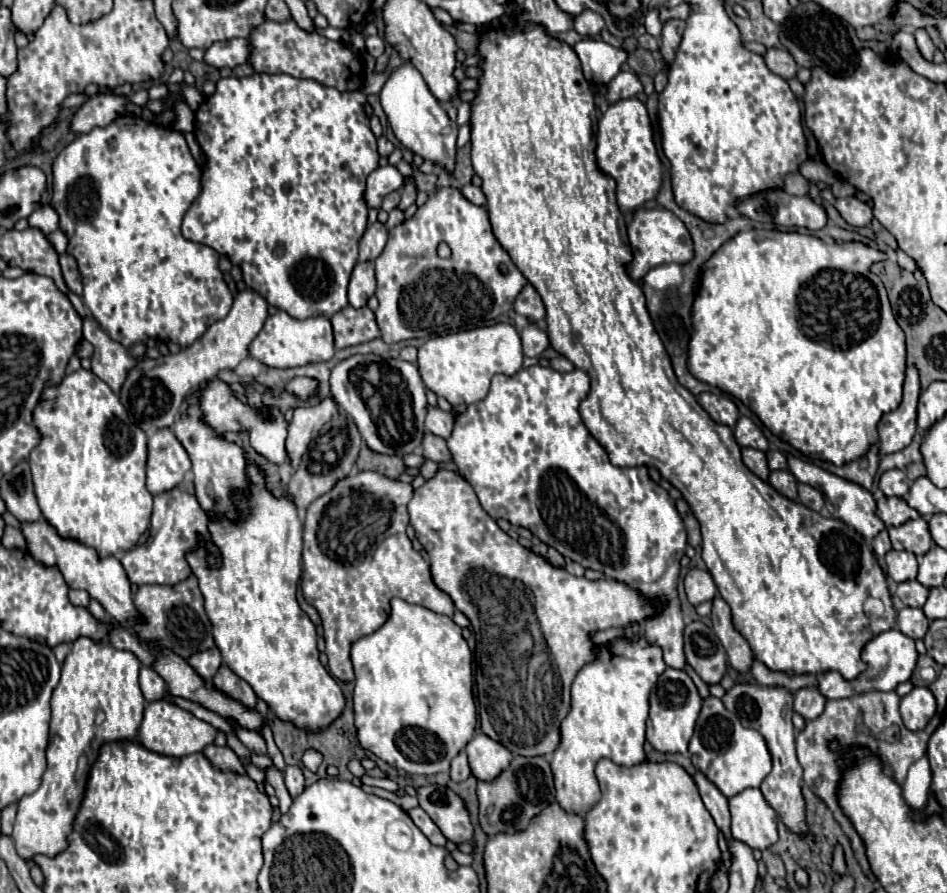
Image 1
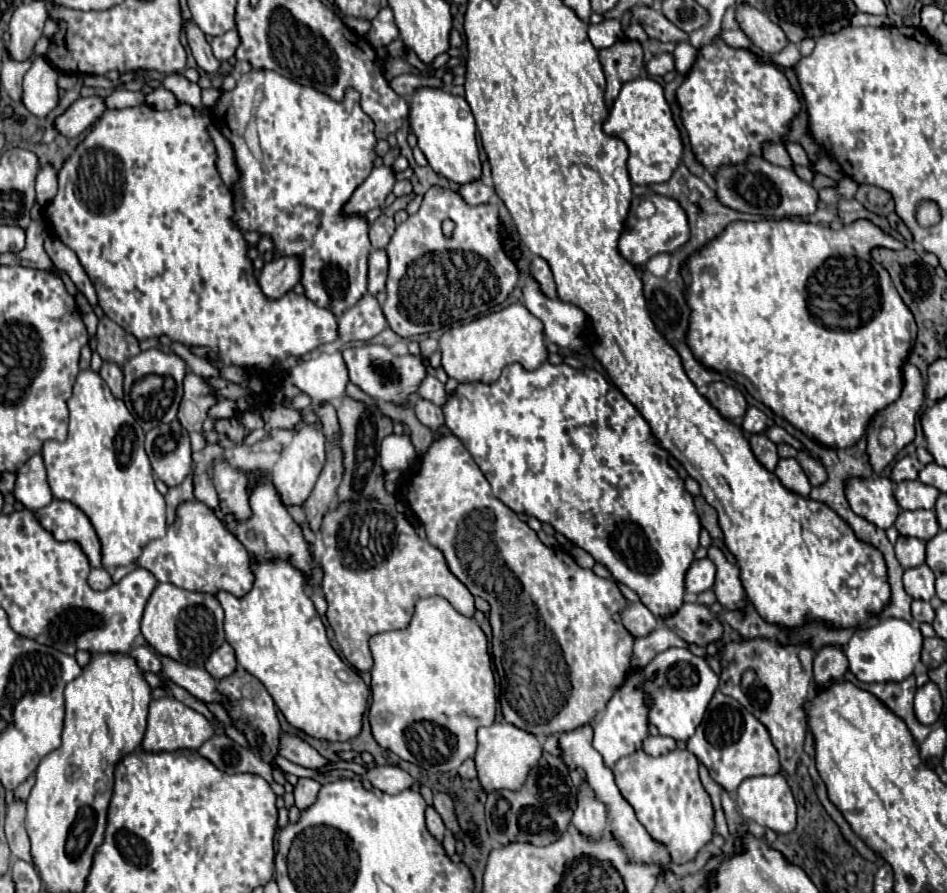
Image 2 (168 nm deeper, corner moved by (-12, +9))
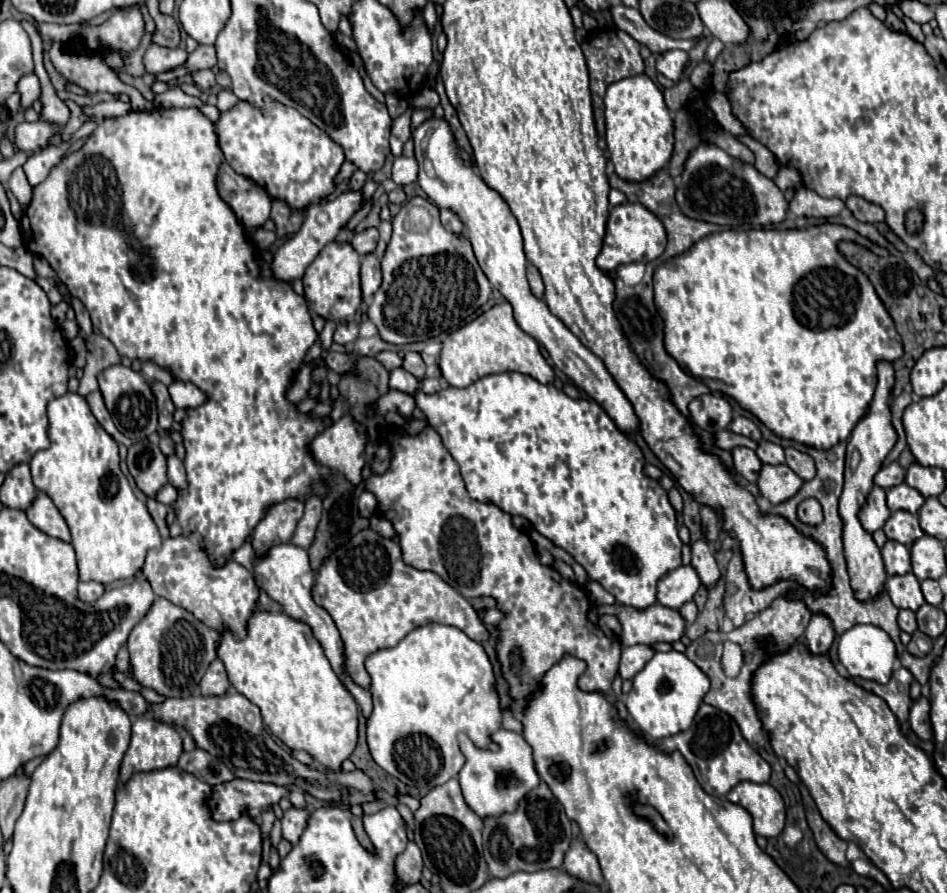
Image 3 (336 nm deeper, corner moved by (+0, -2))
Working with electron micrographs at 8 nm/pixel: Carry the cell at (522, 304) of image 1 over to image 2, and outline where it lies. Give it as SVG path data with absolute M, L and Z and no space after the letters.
M531 255L531 273L533 273L533 277L539 281L543 293L545 293L549 299L555 299L555 297L557 297L555 281L553 281L553 273L551 273L547 261L541 259L539 255Z

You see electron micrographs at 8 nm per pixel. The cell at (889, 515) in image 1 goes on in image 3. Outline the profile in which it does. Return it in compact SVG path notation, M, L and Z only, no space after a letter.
M899 484L899 486L893 486L887 490L887 506L891 512L905 510L905 512L917 514L919 508L923 506L923 502L925 502L925 498L907 484Z

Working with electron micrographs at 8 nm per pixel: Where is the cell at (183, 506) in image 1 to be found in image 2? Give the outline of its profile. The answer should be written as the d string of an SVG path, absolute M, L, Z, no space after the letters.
M187 501L179 505L177 519L173 525L169 525L167 535L145 545L137 563L143 569L149 569L159 583L173 583L175 587L209 593L213 597L219 591L245 597L255 581L251 571L251 555L247 549L231 531L221 525L211 509L199 501Z

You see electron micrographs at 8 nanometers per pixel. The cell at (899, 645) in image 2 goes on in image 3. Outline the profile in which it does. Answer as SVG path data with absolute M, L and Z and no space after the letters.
M859 624L847 630L837 644L837 656L839 662L845 666L849 676L853 678L863 678L863 680L873 680L879 684L887 684L895 666L897 666L897 648L893 640L889 640L887 632L881 632L881 628L873 628L871 624Z

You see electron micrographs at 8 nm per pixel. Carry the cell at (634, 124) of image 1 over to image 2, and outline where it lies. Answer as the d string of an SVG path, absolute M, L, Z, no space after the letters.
M637 77L633 81L623 83L615 99L615 105L609 113L609 119L605 123L605 131L625 141L629 149L629 159L627 159L629 177L637 185L667 181L673 175L683 155L681 133L673 121L671 107L665 101L663 87L651 77Z

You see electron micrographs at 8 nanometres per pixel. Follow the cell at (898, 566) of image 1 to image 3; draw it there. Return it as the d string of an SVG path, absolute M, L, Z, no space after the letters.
M887 540L885 546L881 548L881 556L883 556L883 562L885 562L887 576L911 572L911 560L909 560L907 546L897 544L893 540Z

